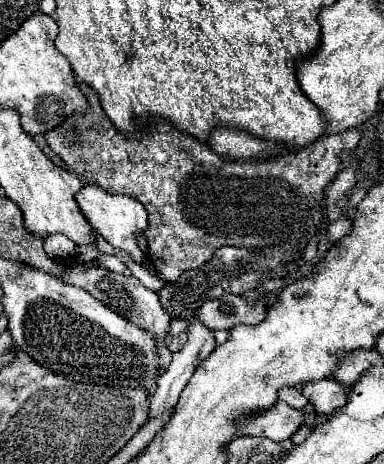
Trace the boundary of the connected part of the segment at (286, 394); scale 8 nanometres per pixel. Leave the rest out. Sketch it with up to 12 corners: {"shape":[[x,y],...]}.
{"shape":[[284,387],[278,391],[280,401],[294,409],[306,407],[306,399],[298,389]]}

